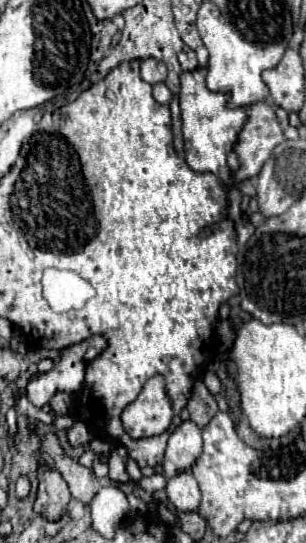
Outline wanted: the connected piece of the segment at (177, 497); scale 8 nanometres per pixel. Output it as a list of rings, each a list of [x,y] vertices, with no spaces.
[[[186,470],[172,476],[166,486],[166,496],[168,496],[168,502],[180,512],[196,510],[200,504],[200,488],[192,472]]]

